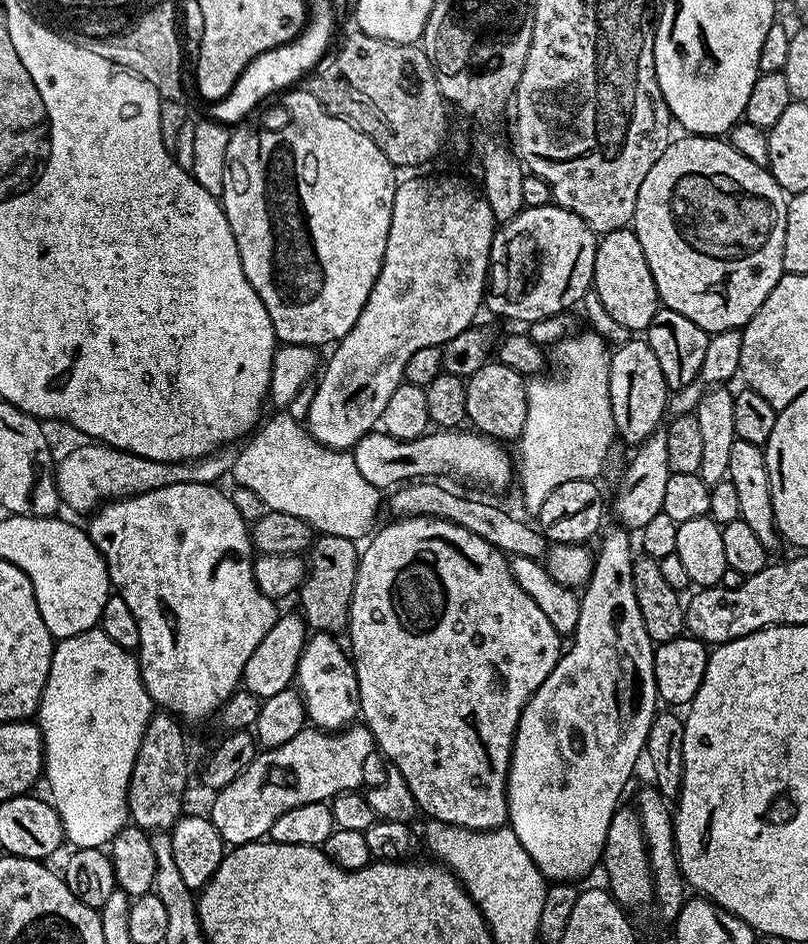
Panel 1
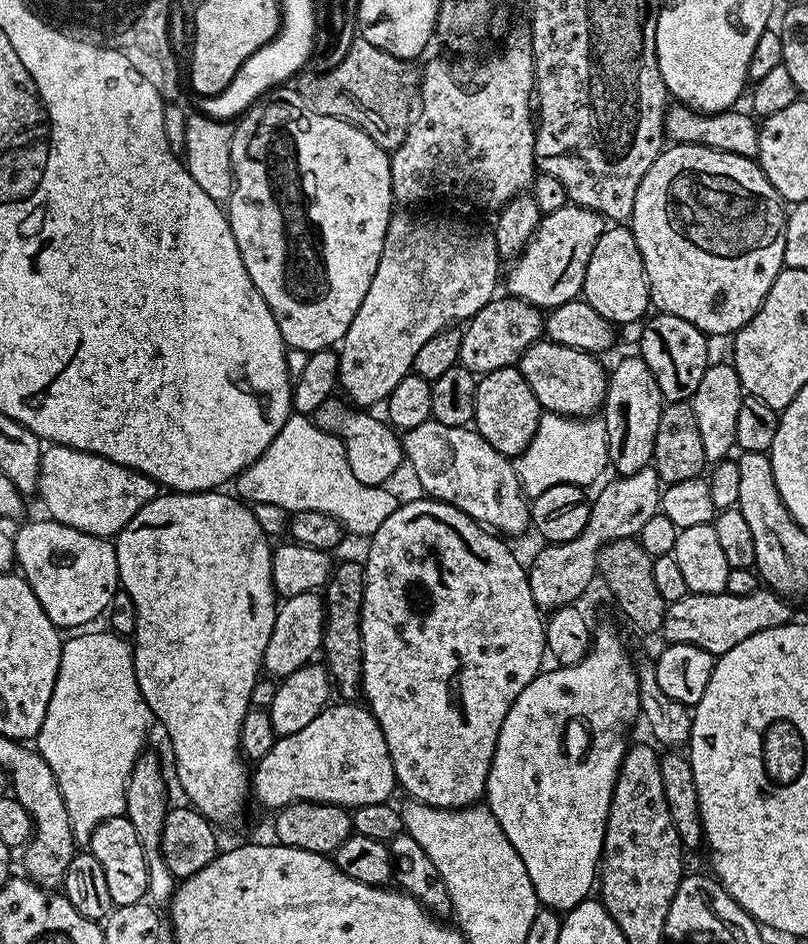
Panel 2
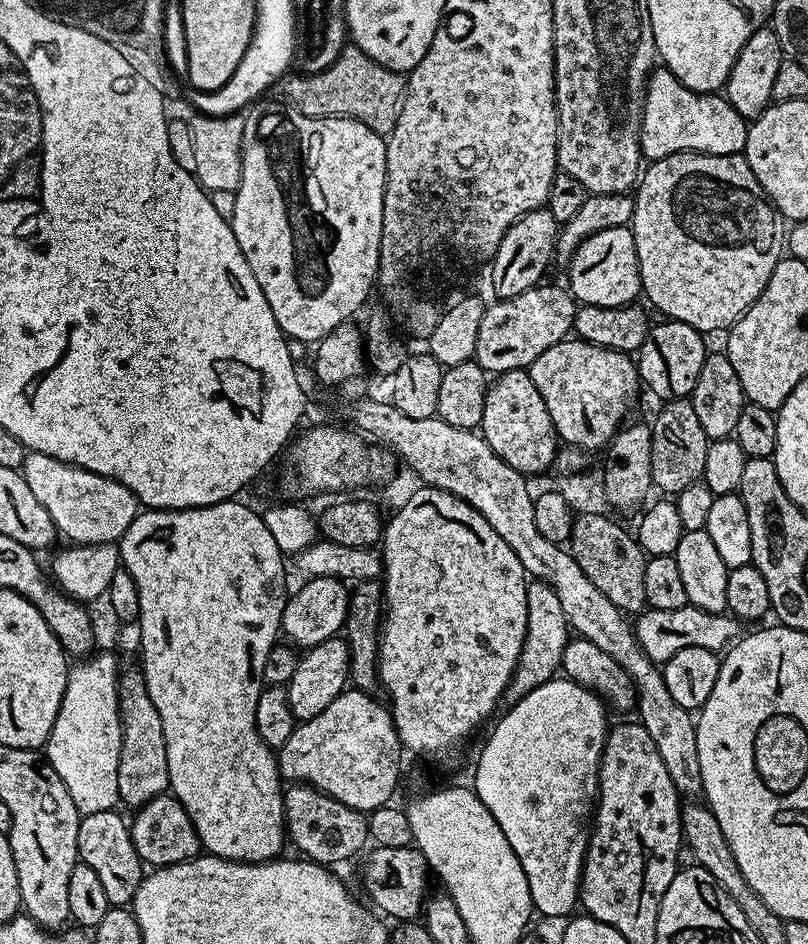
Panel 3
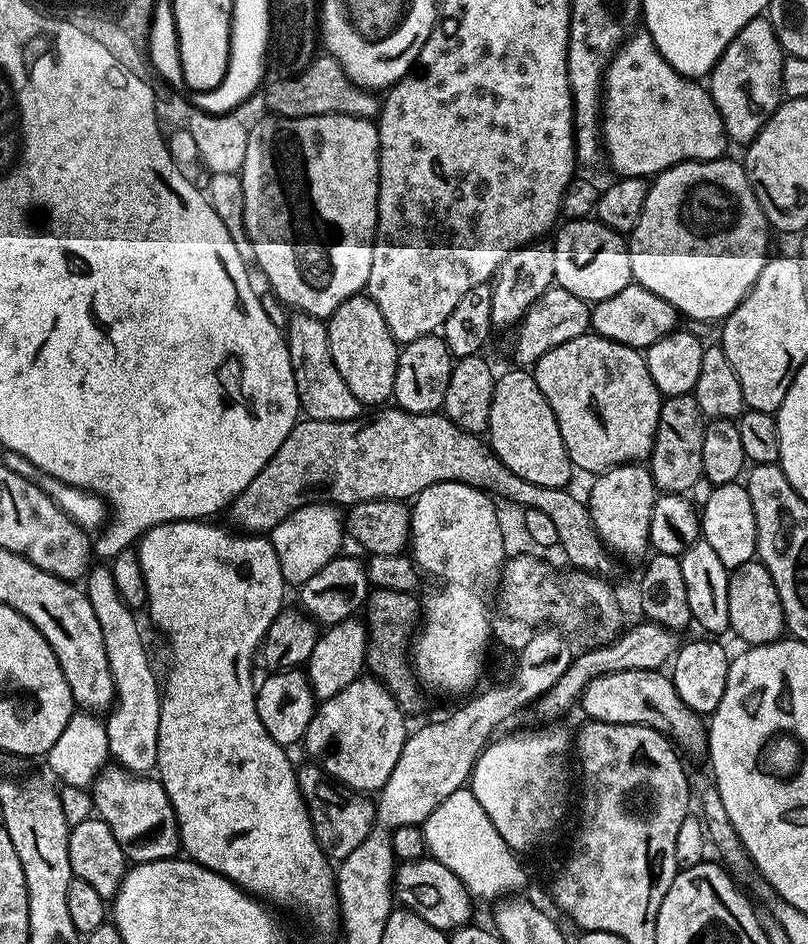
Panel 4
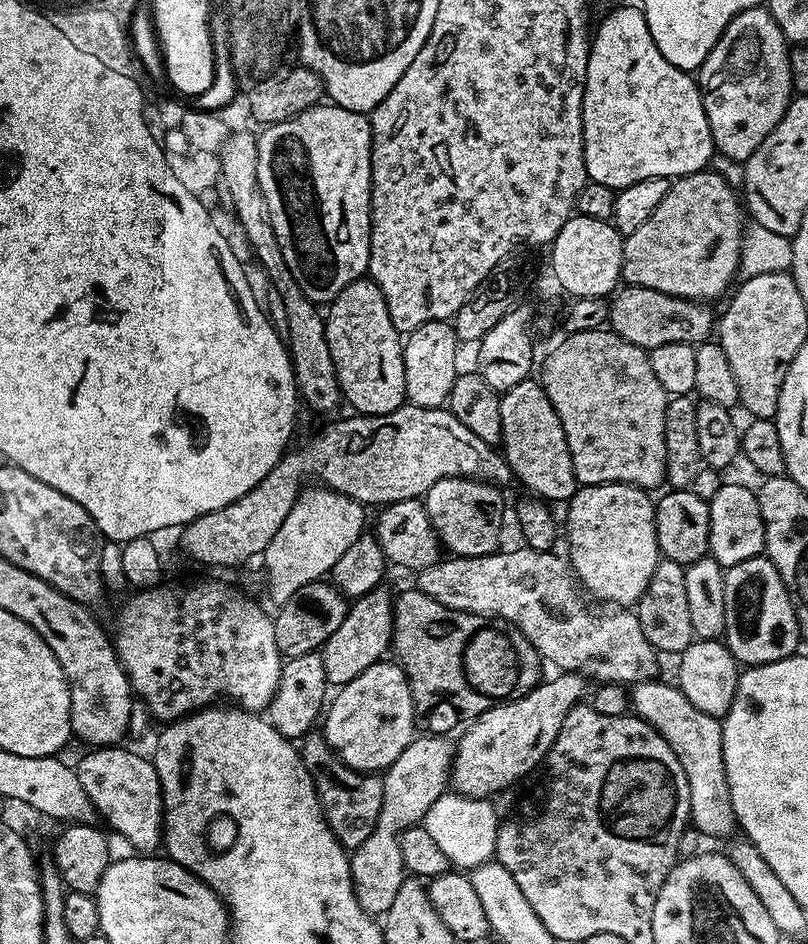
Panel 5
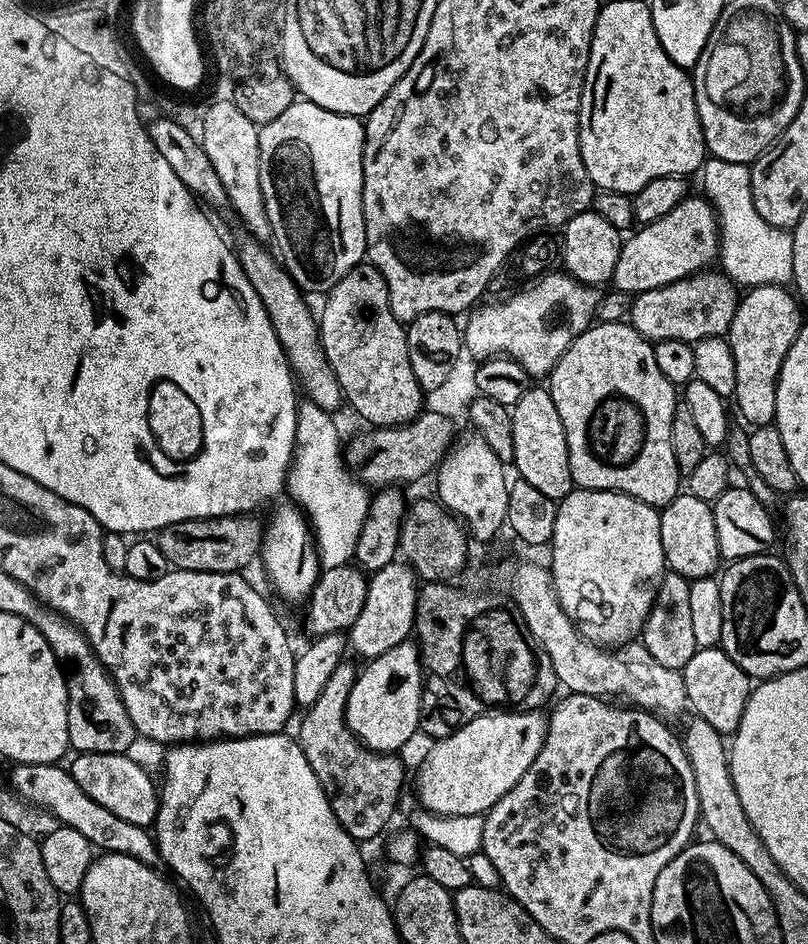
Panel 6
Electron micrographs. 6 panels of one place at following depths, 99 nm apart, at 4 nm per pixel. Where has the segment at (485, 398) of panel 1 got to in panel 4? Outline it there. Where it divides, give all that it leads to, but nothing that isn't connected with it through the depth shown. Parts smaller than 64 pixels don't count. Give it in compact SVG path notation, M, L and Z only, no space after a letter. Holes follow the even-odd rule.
M513 367L513 372L500 372L496 377L494 398L490 402L490 422L486 433L493 454L518 478L534 482L534 486L568 488L574 469L562 442L562 430L550 410L550 402L538 390L538 382L531 371Z

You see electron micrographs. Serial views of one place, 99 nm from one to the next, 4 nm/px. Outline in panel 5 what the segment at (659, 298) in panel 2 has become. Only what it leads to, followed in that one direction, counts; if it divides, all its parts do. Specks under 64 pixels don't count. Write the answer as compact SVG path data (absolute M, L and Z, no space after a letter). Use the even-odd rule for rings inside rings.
M715 170L673 179L654 214L638 230L624 236L623 283L687 300L712 302L715 296L727 293L728 283L737 279L744 216L746 220L737 189Z

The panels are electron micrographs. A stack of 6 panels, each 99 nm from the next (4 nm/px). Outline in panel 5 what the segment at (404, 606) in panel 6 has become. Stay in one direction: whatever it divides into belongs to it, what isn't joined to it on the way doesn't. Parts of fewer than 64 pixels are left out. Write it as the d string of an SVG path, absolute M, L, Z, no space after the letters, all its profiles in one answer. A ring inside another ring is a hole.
M381 586L353 599L341 626L325 641L322 655L329 685L349 684L351 680L358 678L358 674L362 674L362 670L381 663L383 656L380 655L389 651L394 623L394 596L386 588Z

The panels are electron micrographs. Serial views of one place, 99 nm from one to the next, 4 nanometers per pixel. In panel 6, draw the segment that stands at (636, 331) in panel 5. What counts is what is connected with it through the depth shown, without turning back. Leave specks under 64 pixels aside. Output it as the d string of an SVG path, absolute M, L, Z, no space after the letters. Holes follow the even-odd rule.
M712 271L697 272L695 276L687 276L673 284L635 293L630 311L632 328L653 342L695 342L711 336L727 337L730 322L734 322L736 308L740 305L741 293L738 285L723 271Z

